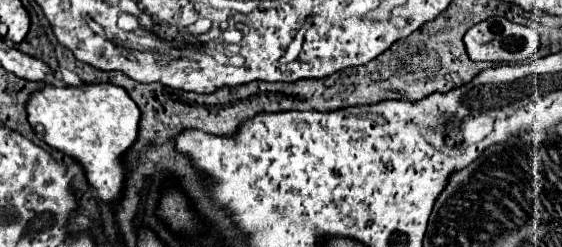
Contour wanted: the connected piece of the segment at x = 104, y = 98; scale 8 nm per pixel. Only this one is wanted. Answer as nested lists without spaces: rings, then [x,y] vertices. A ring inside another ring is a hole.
[[[82,83],[78,87],[46,85],[30,95],[26,113],[32,129],[44,143],[82,165],[88,183],[96,187],[102,201],[112,203],[120,199],[124,185],[124,167],[120,159],[136,141],[140,119],[140,109],[122,87],[112,83]]]

